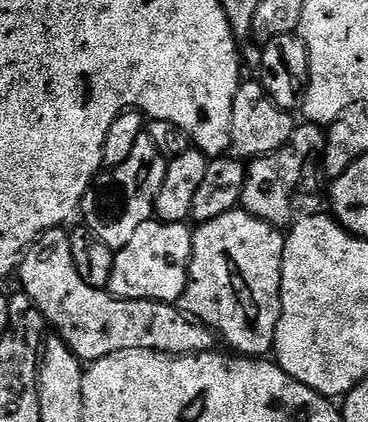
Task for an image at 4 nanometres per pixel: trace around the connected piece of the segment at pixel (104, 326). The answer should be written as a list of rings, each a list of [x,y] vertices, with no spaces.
[[[64,227],[50,228],[38,240],[33,241],[37,247],[37,260],[40,268],[33,268],[33,252],[25,249],[19,265],[21,276],[20,291],[27,293],[31,302],[43,313],[50,325],[57,327],[57,332],[69,343],[69,348],[84,362],[92,362],[99,358],[107,358],[107,354],[115,354],[119,350],[151,350],[163,352],[167,356],[192,356],[194,354],[209,354],[219,344],[218,337],[212,328],[188,317],[180,307],[171,304],[160,304],[154,300],[120,300],[109,295],[108,291],[92,288],[79,274],[73,261],[73,241],[70,233]]]

